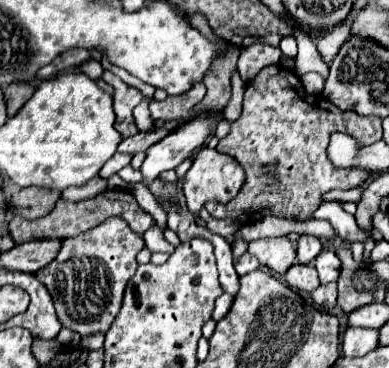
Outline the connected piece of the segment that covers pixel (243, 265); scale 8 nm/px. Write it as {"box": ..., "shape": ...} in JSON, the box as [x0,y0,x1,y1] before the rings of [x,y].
{"box":[234,252,260,276],"shape":[[[244,252],[240,258],[234,258],[234,268],[236,268],[236,272],[238,272],[240,276],[244,276],[244,274],[248,274],[248,272],[252,272],[252,270],[258,270],[258,268],[260,268],[260,262],[258,262],[258,258],[254,258],[252,254]]]}

